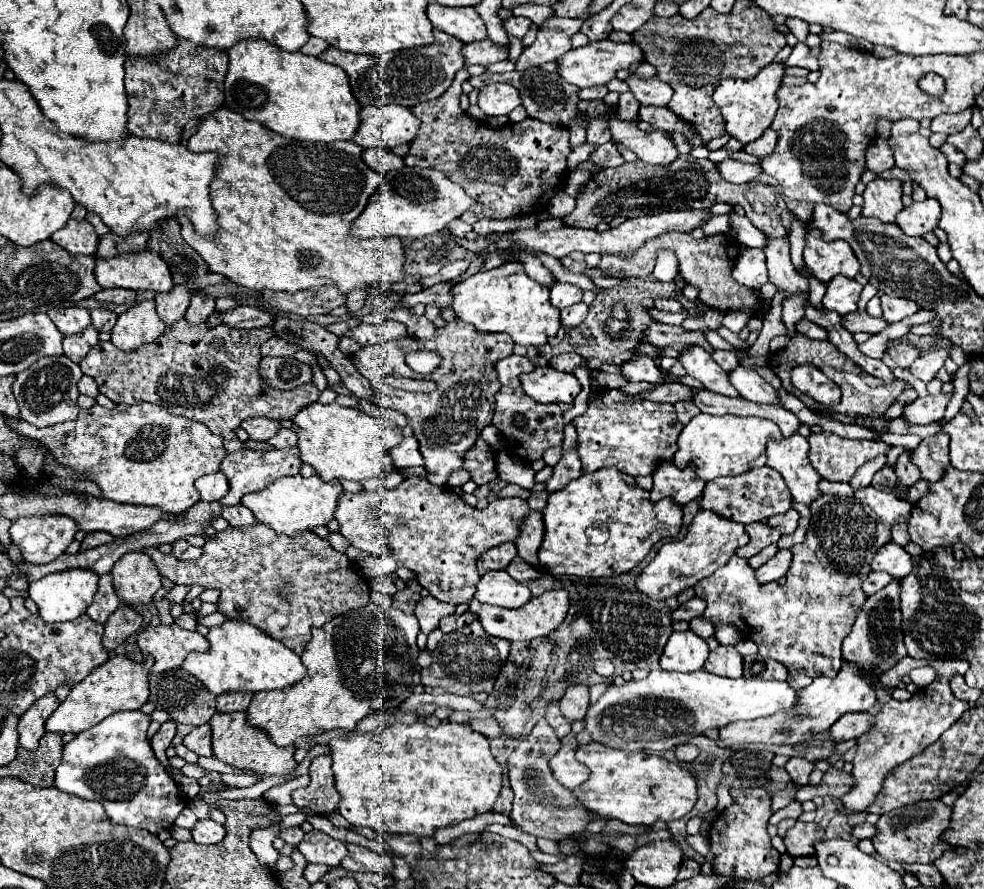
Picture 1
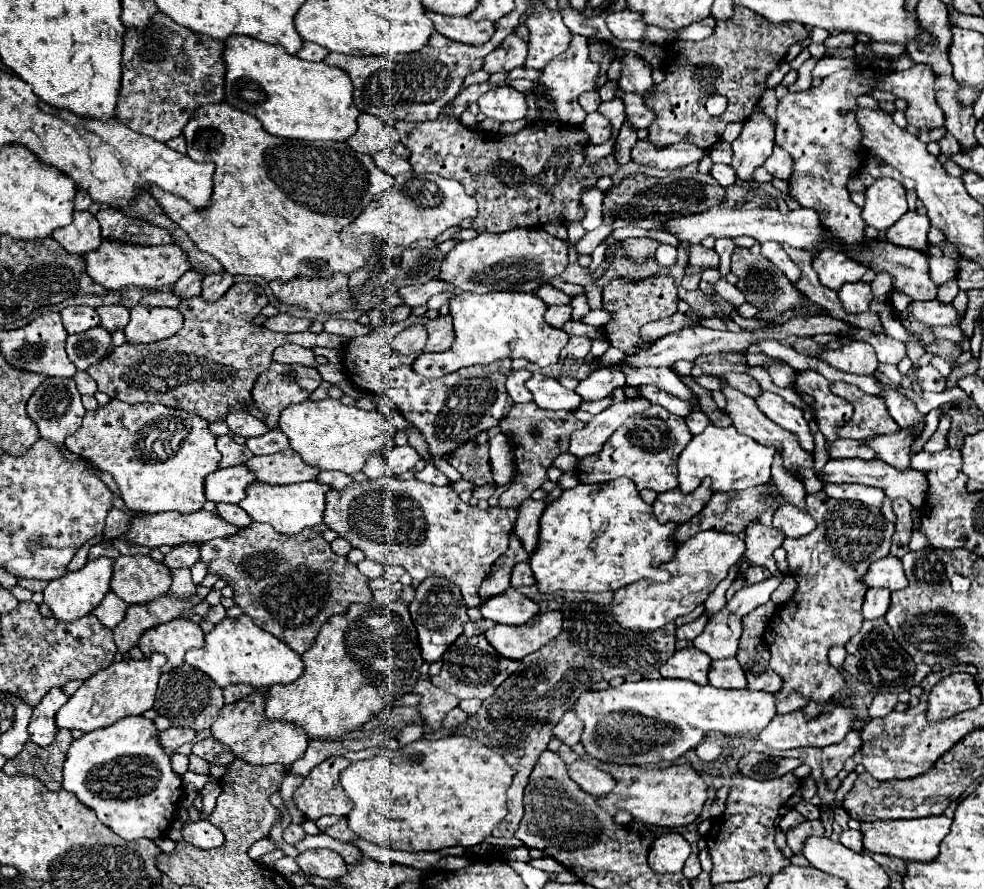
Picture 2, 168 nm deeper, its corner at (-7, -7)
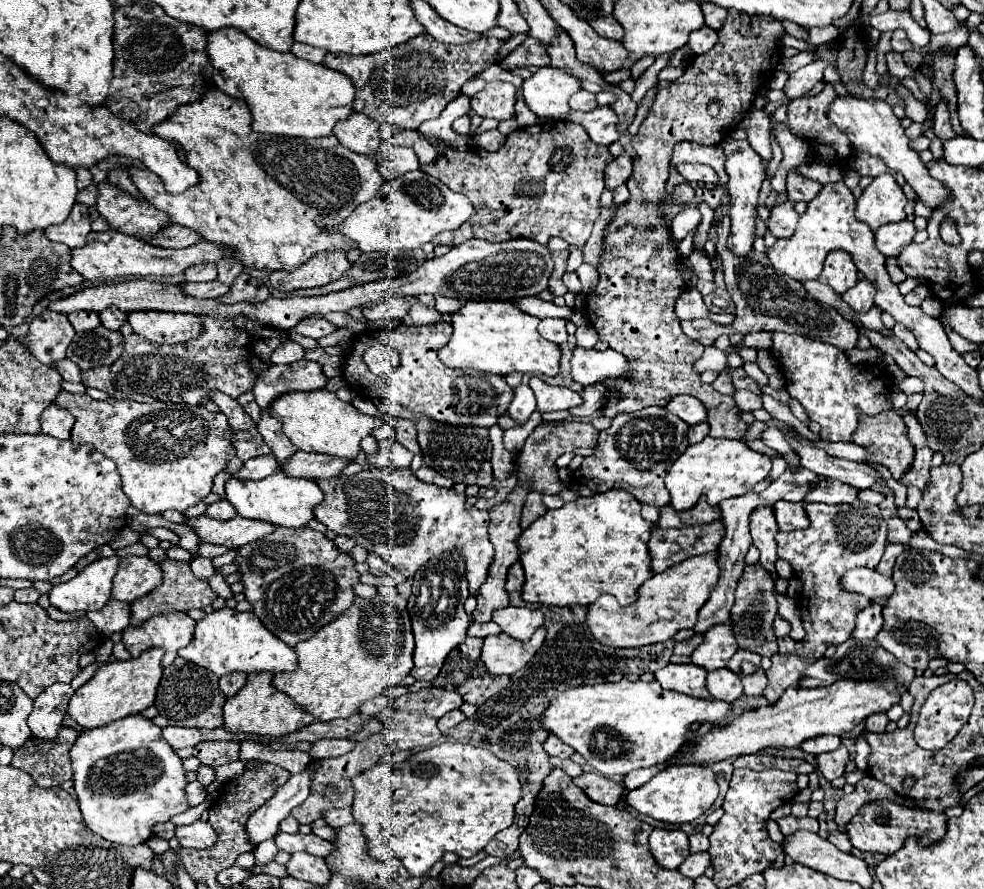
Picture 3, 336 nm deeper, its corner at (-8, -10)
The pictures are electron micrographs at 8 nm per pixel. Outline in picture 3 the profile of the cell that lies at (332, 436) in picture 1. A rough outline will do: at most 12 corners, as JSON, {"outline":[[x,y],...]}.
{"outline":[[325,389],[271,415],[297,449],[355,461],[375,417]]}

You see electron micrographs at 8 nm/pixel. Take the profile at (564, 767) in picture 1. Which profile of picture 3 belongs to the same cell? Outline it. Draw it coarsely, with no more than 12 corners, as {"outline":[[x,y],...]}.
{"outline":[[599,773],[573,779],[595,803],[615,805],[623,787]]}

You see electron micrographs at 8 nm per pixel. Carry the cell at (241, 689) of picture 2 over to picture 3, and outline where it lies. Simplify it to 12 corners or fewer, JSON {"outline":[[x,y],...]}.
{"outline":[[245,673],[221,677],[219,687],[233,697],[247,683]]}

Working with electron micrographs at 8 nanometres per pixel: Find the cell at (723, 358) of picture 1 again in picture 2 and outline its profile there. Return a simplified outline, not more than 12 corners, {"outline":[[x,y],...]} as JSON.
{"outline":[[726,374],[726,382],[750,398],[762,394],[750,374]]}

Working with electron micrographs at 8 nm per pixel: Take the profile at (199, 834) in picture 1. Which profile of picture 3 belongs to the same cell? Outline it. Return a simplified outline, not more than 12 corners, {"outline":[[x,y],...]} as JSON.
{"outline":[[205,821],[177,827],[181,847],[209,849],[215,829]]}

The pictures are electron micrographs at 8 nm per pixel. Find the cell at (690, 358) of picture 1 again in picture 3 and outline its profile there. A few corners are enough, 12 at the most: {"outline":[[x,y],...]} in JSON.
{"outline":[[755,421],[745,431],[743,441],[763,439],[767,423]]}

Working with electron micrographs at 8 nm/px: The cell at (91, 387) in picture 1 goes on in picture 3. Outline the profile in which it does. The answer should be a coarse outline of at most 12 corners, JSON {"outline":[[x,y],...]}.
{"outline":[[71,361],[57,363],[57,371],[65,381],[81,383],[81,369]]}

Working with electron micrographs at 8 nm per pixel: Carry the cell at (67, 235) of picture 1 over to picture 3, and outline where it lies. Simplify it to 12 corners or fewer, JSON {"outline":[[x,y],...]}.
{"outline":[[75,203],[67,221],[45,229],[49,241],[77,249],[91,231],[87,205]]}

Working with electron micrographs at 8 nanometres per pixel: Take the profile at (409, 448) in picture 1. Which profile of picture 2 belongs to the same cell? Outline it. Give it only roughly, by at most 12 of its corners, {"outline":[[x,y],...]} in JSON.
{"outline":[[394,446],[386,452],[392,474],[412,470],[420,460],[410,446]]}

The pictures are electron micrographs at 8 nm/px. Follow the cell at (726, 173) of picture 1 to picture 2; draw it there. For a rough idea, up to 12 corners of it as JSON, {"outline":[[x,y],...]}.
{"outline":[[712,164],[710,176],[724,188],[736,182],[732,166]]}

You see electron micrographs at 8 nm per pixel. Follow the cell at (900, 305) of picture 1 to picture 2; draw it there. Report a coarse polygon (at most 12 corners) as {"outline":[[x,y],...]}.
{"outline":[[938,298],[912,302],[912,318],[928,326],[960,326],[964,314]]}

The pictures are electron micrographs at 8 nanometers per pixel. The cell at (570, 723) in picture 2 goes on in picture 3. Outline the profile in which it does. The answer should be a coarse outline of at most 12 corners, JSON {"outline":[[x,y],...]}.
{"outline":[[547,737],[543,747],[549,755],[571,757],[569,749],[559,737]]}

